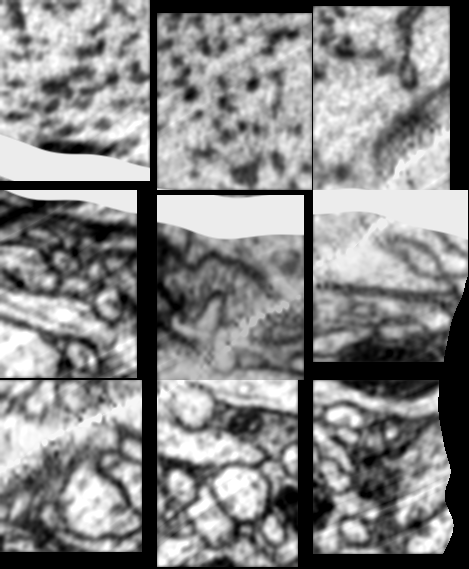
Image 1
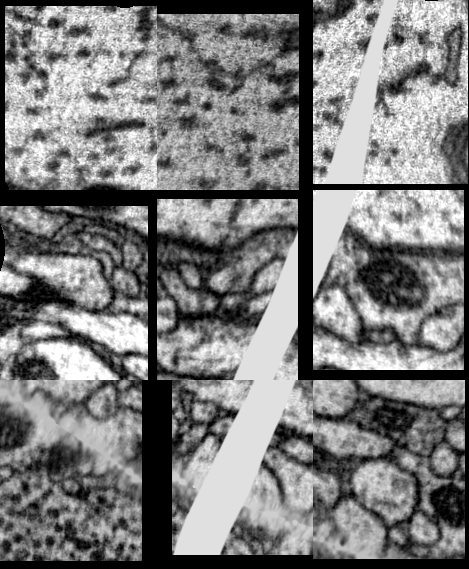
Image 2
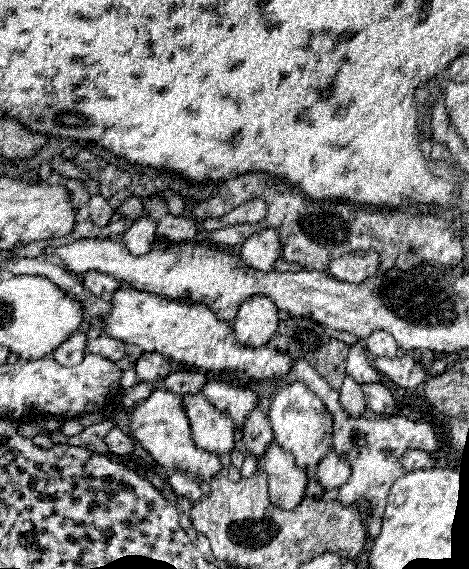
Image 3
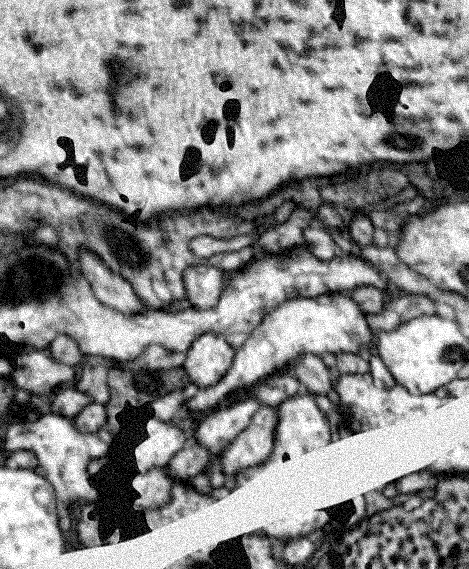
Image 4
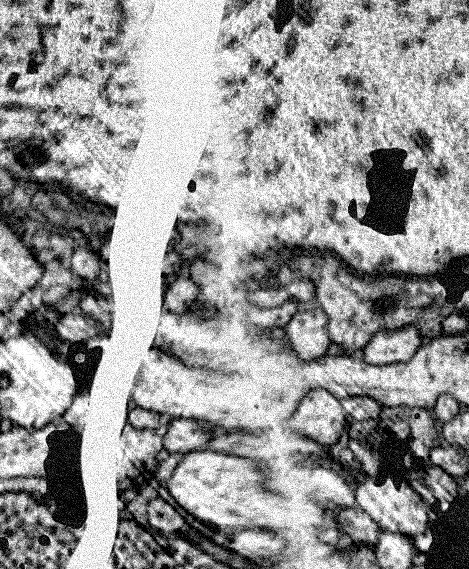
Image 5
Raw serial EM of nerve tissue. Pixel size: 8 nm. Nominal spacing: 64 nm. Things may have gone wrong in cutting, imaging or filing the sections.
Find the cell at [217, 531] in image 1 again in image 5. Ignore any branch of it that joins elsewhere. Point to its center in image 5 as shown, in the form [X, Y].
[392, 553]

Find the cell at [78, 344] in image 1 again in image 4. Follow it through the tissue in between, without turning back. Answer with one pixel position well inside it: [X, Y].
[368, 298]

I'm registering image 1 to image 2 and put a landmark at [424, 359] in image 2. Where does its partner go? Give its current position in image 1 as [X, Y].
[282, 378]

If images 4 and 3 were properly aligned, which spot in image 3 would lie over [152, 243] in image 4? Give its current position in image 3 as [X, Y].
[302, 212]

